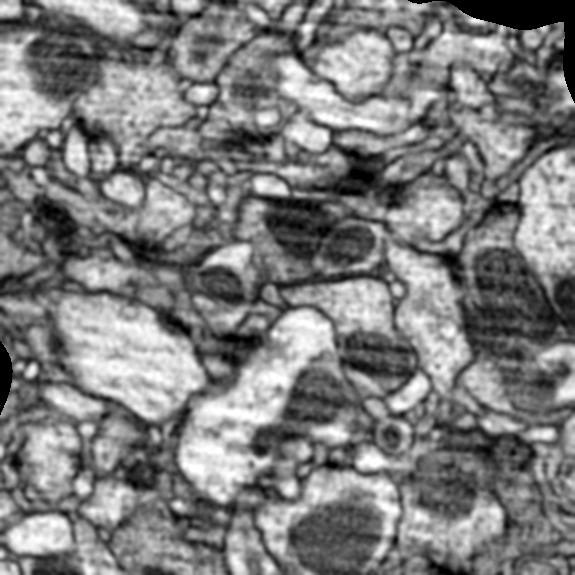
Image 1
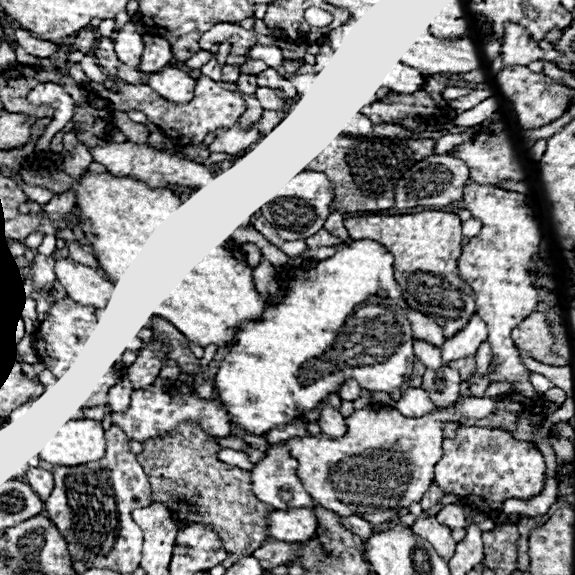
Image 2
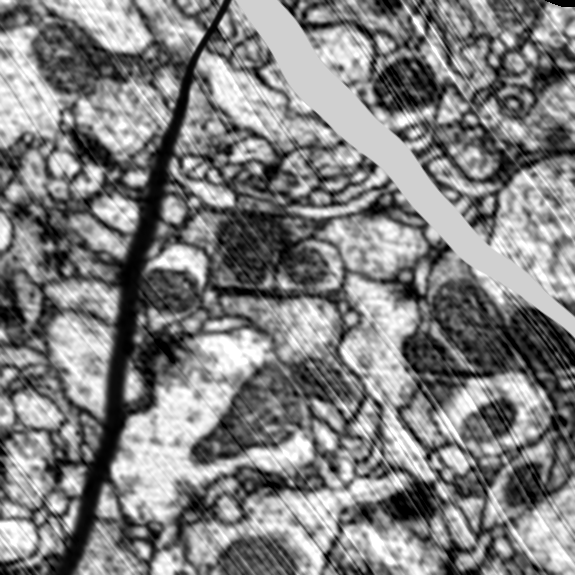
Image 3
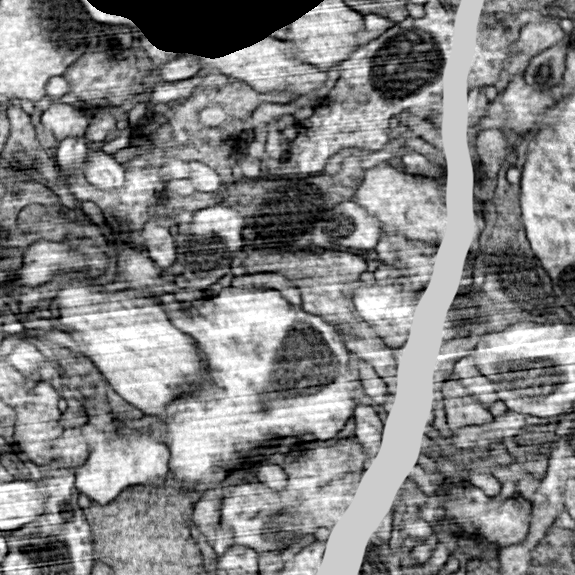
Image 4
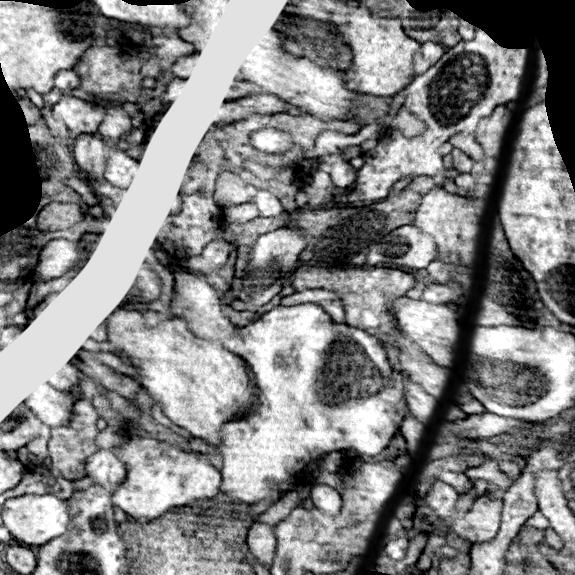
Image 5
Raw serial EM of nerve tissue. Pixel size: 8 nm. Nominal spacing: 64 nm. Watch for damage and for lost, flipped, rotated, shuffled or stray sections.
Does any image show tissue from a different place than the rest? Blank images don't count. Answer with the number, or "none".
none

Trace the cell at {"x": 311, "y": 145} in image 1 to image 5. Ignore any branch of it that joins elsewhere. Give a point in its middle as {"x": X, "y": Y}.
{"x": 320, "y": 188}

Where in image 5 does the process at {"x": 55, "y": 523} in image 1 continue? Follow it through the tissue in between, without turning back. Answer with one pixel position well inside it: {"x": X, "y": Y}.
{"x": 33, "y": 519}

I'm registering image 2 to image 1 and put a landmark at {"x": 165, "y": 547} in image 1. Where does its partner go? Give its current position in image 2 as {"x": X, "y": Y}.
{"x": 193, "y": 464}

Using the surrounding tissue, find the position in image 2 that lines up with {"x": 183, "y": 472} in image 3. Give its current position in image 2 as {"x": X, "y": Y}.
{"x": 292, "y": 389}

